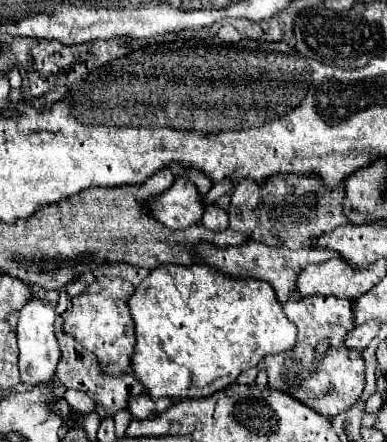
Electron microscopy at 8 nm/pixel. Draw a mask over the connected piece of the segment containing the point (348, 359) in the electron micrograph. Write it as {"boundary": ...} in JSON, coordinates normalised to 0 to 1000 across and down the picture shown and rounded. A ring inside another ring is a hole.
{"boundary":[[[798,670],[783,679],[736,683],[731,701],[742,719],[767,733],[767,774],[752,792],[685,810],[695,873],[757,896],[845,946],[891,932],[922,910],[943,873],[943,824],[933,796],[891,783],[891,756],[912,742],[907,679],[866,670]],[[829,769],[850,769],[850,792],[824,814],[824,833],[804,842],[798,828],[819,819],[814,787]]]}

